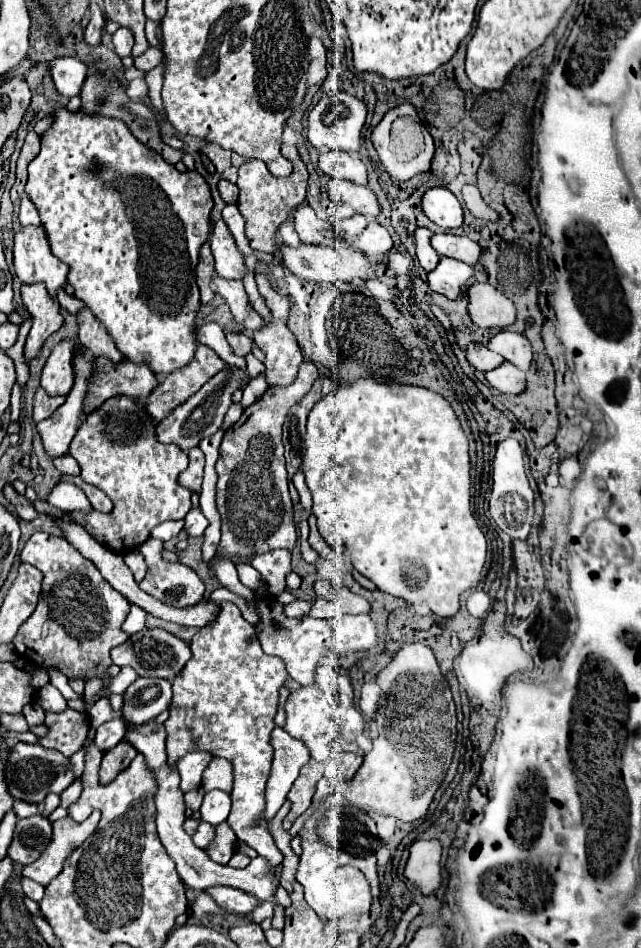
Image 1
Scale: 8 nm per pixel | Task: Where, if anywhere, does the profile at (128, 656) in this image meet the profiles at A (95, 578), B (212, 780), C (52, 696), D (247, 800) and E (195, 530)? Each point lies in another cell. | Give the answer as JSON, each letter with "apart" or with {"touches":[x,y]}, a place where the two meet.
{"A":{"touches":[114,647]},"B":"apart","C":"apart","D":{"touches":[185,664]},"E":"apart"}

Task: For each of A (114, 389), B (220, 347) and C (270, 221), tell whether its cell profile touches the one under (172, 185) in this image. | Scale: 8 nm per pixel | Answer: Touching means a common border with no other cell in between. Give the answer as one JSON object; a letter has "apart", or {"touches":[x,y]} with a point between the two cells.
{"A":{"touches":[143,362]},"B":{"touches":[194,334]},"C":"apart"}

